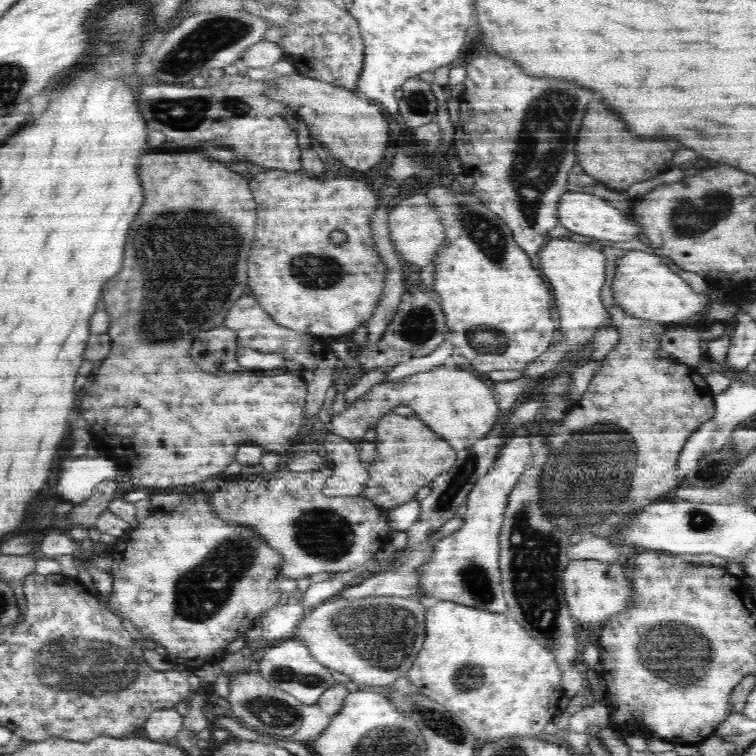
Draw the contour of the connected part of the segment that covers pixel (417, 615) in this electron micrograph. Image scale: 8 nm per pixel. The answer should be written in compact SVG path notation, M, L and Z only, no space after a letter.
M338 594L336 598L329 599L318 607L308 610L304 620L300 622L296 636L304 641L312 657L324 668L330 668L337 676L344 676L354 680L358 686L392 686L398 678L405 680L408 670L412 668L416 656L419 655L425 642L425 613L427 604L415 598L401 598L399 596L370 596L362 599L348 600Z

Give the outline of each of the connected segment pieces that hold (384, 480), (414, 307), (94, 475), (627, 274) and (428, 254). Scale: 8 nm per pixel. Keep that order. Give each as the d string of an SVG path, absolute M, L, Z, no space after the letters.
M394 412L384 413L377 422L375 447L377 458L366 464L368 484L360 496L385 513L414 500L420 488L429 486L457 459L457 452L439 434L434 434L416 414L406 417Z
M416 287L414 294L403 295L402 304L398 305L398 312L395 312L392 324L387 326L388 330L386 330L386 334L383 334L384 338L376 346L364 348L360 352L358 360L362 362L362 370L365 373L372 372L374 369L389 373L400 362L432 354L448 338L445 314L438 303L439 296L436 296L435 292L429 290L420 292L420 288Z
M64 456L60 464L60 476L58 476L58 490L63 498L72 500L72 503L80 504L90 496L92 490L104 482L104 480L114 480L120 483L124 478L124 470L116 466L110 458L98 456L98 458L88 458L79 456L71 458Z
M626 250L626 256L622 260L618 259L612 290L616 305L622 307L624 313L667 326L697 320L710 303L709 292L695 292L665 258L640 250Z
M424 191L411 193L412 196L400 200L396 206L392 206L390 212L390 239L394 243L396 250L412 264L424 268L428 266L428 260L432 260L436 256L436 248L440 248L444 244L445 229L440 224L440 215L436 212L436 207L429 202L428 196Z

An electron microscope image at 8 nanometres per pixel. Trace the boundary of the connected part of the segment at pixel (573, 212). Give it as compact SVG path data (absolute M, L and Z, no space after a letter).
M567 190L560 196L557 203L557 218L559 224L566 227L570 233L592 237L601 241L630 242L630 240L638 240L638 236L642 232L636 221L610 205L610 201L596 195L573 190Z

